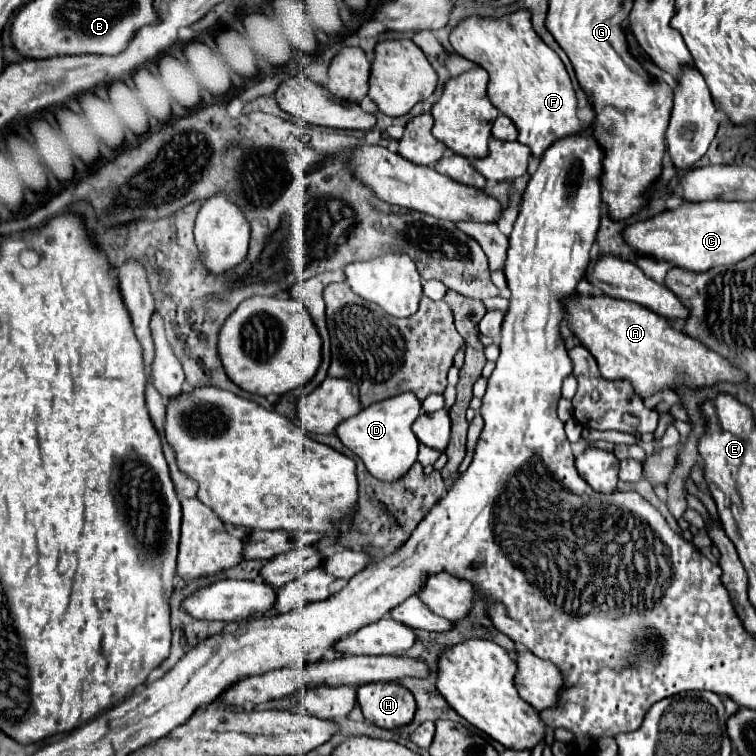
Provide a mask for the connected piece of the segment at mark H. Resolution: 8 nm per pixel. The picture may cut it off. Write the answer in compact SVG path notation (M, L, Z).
M370 683L356 689L358 705L366 719L382 729L394 729L410 723L416 711L412 693L400 683Z

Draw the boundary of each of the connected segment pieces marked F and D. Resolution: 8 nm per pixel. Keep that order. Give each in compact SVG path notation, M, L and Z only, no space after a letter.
M526 9L516 11L516 21L508 21L508 17L468 17L450 33L450 45L458 55L488 71L488 97L492 105L514 121L518 127L518 141L528 145L536 159L558 139L578 135L584 129L576 117L572 81L558 55L532 29Z
M400 393L386 401L378 401L362 409L358 415L342 421L342 425L336 429L336 435L352 453L364 461L364 467L376 479L396 481L406 473L406 469L416 463L418 439L412 433L412 423L422 413L420 407L420 401L412 393Z

